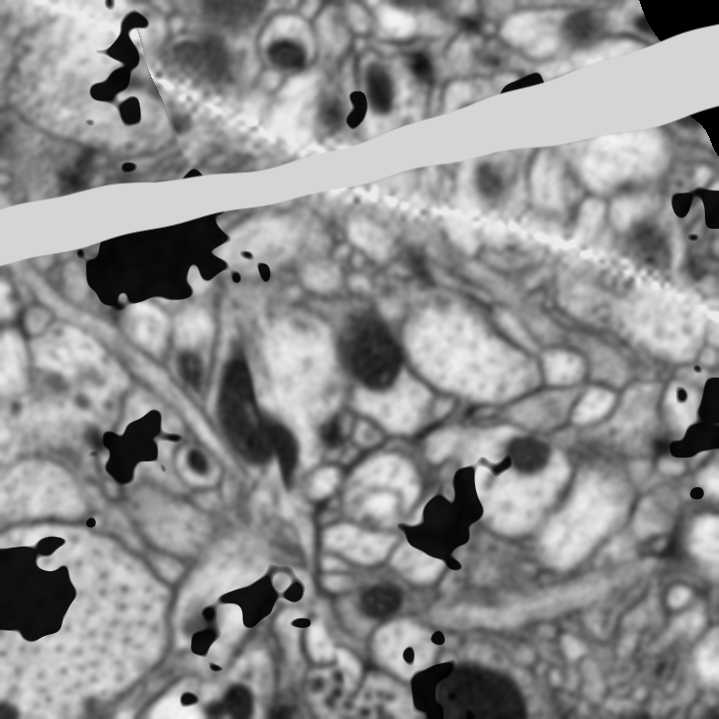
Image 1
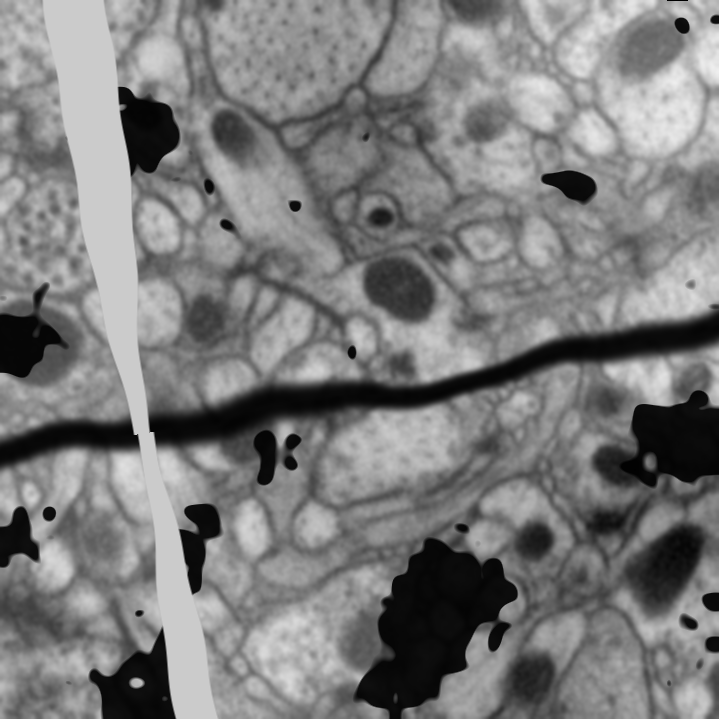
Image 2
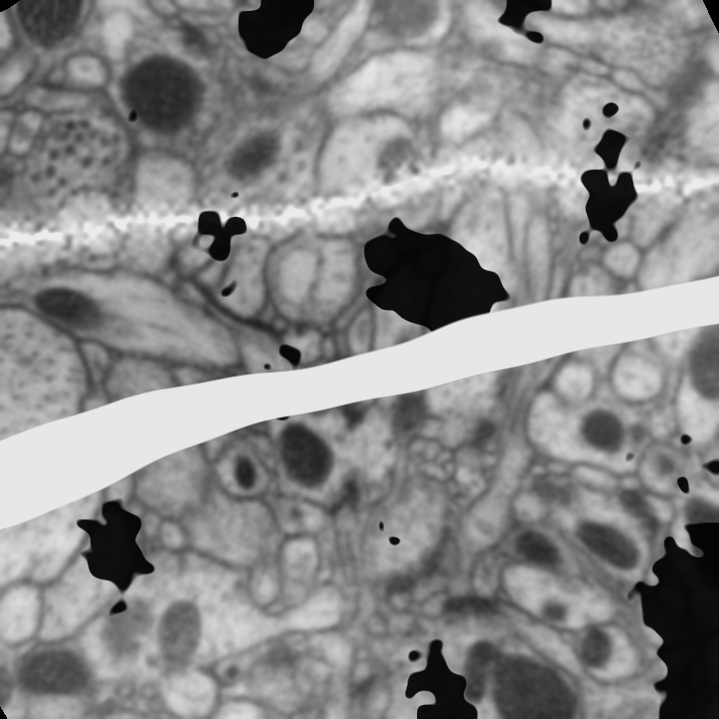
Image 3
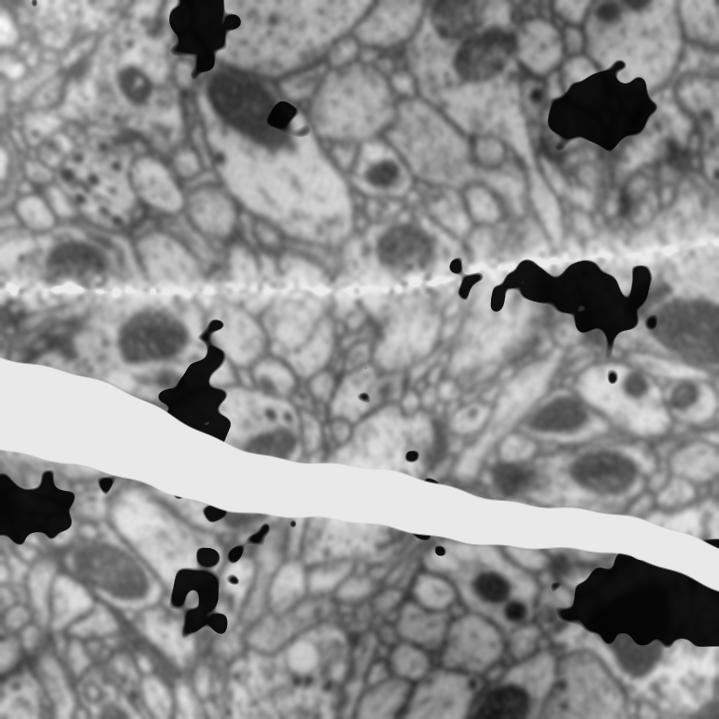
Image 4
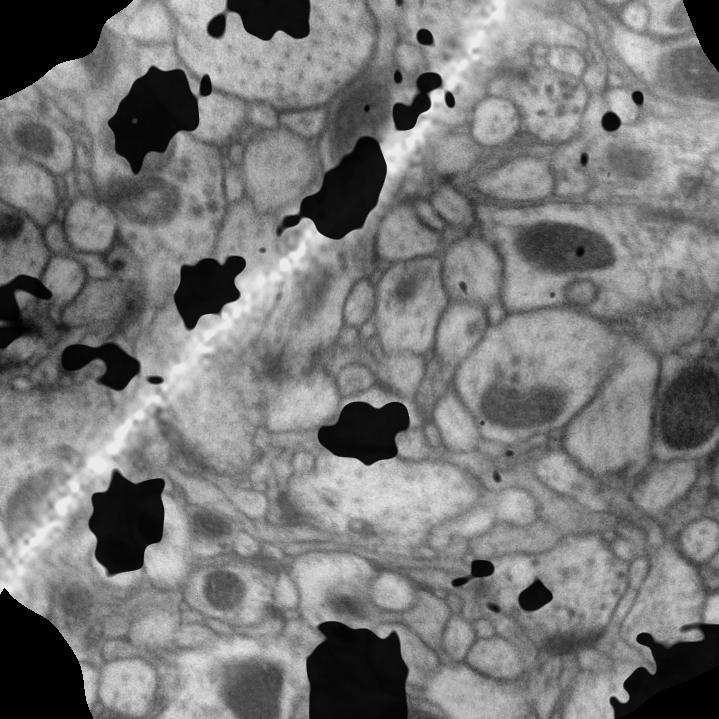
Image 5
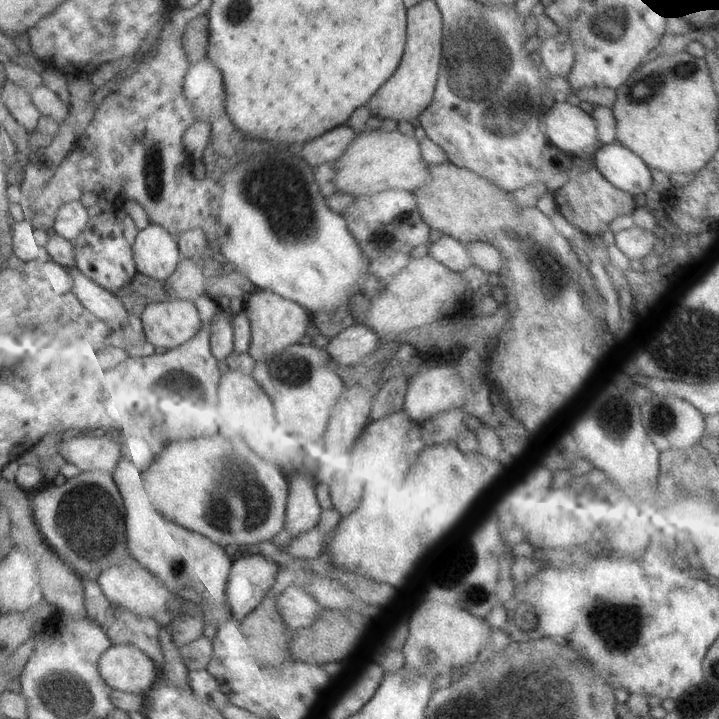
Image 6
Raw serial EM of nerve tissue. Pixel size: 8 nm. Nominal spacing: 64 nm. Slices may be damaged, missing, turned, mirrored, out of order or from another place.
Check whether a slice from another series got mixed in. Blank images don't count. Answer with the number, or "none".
none

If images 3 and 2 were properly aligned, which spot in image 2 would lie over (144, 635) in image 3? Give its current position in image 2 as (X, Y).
(474, 85)

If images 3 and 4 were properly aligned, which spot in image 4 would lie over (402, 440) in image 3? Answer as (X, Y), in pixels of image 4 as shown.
(413, 374)

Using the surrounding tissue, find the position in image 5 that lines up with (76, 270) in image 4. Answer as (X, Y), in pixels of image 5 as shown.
(628, 163)

